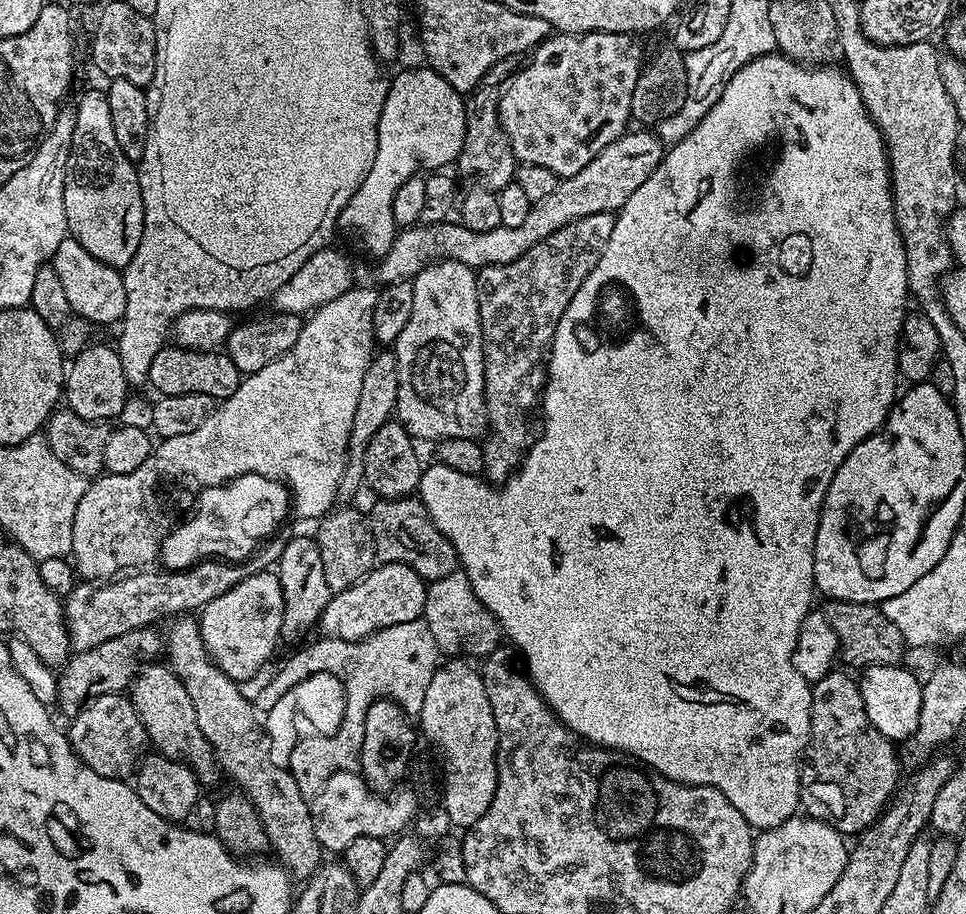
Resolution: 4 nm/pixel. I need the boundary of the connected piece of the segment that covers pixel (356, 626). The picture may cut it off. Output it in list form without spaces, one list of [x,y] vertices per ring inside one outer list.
[[[380,564],[373,568],[371,572],[366,573],[357,584],[335,593],[330,598],[326,610],[322,610],[320,615],[319,631],[324,631],[321,633],[325,637],[334,640],[361,640],[370,634],[374,634],[379,628],[398,626],[402,622],[414,622],[423,617],[427,588],[428,584],[425,580],[414,570],[410,570],[410,566],[405,564]]]

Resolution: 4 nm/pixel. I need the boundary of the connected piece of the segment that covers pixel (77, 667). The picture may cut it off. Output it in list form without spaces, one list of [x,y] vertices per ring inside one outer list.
[[[152,626],[130,630],[130,634],[122,634],[118,638],[110,638],[110,642],[102,642],[102,646],[94,646],[90,650],[69,655],[68,663],[63,665],[58,676],[60,681],[58,708],[72,714],[94,698],[115,692],[123,693],[136,679],[136,673],[141,667],[155,661],[159,657],[156,655],[159,652],[161,655],[165,651],[165,637],[161,633],[159,636],[156,630]]]

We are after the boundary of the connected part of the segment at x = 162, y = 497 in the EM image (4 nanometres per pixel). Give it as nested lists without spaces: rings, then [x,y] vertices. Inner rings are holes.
[[[353,286],[348,289],[346,294],[334,298],[334,302],[326,302],[304,320],[302,334],[298,334],[298,342],[294,342],[294,346],[290,350],[286,350],[286,354],[282,354],[282,358],[270,362],[270,366],[262,366],[262,370],[247,373],[238,386],[238,390],[230,397],[226,397],[225,400],[219,401],[215,405],[215,411],[212,411],[196,430],[192,430],[188,434],[181,434],[178,437],[172,437],[169,440],[161,439],[153,447],[151,454],[146,458],[146,462],[143,462],[142,466],[139,466],[138,470],[134,470],[133,473],[104,474],[93,479],[89,483],[88,489],[82,494],[82,502],[78,502],[78,510],[74,513],[74,534],[72,535],[70,556],[74,561],[77,573],[88,582],[107,582],[127,573],[129,570],[140,570],[151,565],[148,563],[159,557],[160,544],[167,538],[169,532],[177,523],[176,515],[184,511],[184,513],[187,513],[196,503],[197,496],[204,488],[227,484],[227,482],[238,478],[240,475],[246,475],[248,472],[256,472],[266,478],[280,480],[291,493],[291,507],[298,515],[305,516],[308,520],[314,519],[313,521],[327,516],[337,503],[340,479],[344,473],[344,463],[348,461],[350,426],[354,422],[354,410],[358,406],[358,394],[362,390],[362,374],[366,374],[366,366],[372,361],[374,355],[372,311],[376,305],[376,293],[377,289],[375,287],[359,288],[359,286]]]

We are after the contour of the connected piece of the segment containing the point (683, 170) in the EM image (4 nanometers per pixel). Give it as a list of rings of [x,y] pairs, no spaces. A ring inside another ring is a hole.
[[[783,54],[759,56],[757,60],[751,60],[746,66],[742,66],[742,70],[734,74],[734,78],[730,78],[730,82],[722,92],[722,98],[713,106],[710,114],[706,114],[706,118],[702,118],[702,122],[698,122],[698,126],[694,126],[694,130],[690,130],[686,138],[671,145],[664,153],[664,163],[659,164],[652,171],[650,178],[646,178],[646,182],[642,182],[642,186],[638,186],[634,194],[630,194],[630,198],[622,205],[616,216],[614,234],[610,234],[610,242],[598,266],[590,270],[588,284],[594,285],[603,280],[624,280],[624,284],[632,288],[632,296],[636,296],[636,304],[640,304],[640,328],[636,336],[628,340],[628,344],[618,346],[600,344],[600,340],[596,340],[596,332],[592,332],[590,322],[592,304],[588,300],[589,285],[578,286],[578,294],[570,298],[570,306],[566,306],[566,314],[558,318],[558,326],[552,339],[552,351],[548,357],[546,383],[542,393],[544,433],[537,440],[535,437],[531,441],[528,451],[524,453],[524,461],[520,463],[520,467],[510,479],[497,487],[489,484],[487,479],[450,470],[450,466],[439,462],[432,462],[429,468],[427,465],[420,473],[420,488],[424,490],[428,488],[426,503],[434,526],[438,526],[438,530],[446,534],[446,538],[454,546],[459,567],[469,579],[478,602],[497,620],[501,633],[507,639],[508,636],[512,639],[511,647],[522,657],[528,679],[538,689],[549,708],[555,712],[556,717],[581,740],[598,744],[602,748],[612,748],[615,752],[625,752],[626,755],[642,761],[647,767],[662,773],[666,778],[677,780],[680,784],[708,784],[711,788],[716,788],[722,794],[726,794],[730,806],[734,806],[734,810],[738,810],[738,814],[742,814],[742,818],[746,818],[746,822],[756,830],[777,828],[782,822],[793,819],[800,808],[800,769],[806,756],[812,729],[812,684],[806,678],[802,678],[798,670],[794,670],[792,655],[796,649],[802,622],[814,608],[812,604],[812,596],[814,597],[816,592],[814,542],[818,534],[820,511],[824,505],[826,490],[838,466],[842,466],[846,454],[850,454],[850,450],[854,450],[854,446],[863,442],[867,436],[872,436],[884,427],[884,422],[898,399],[896,353],[902,347],[904,318],[910,311],[906,250],[896,221],[896,203],[892,201],[892,170],[888,166],[888,150],[884,146],[884,136],[866,110],[858,86],[851,76],[847,71],[840,69],[839,72],[832,67],[836,66],[801,64],[788,59]]]

